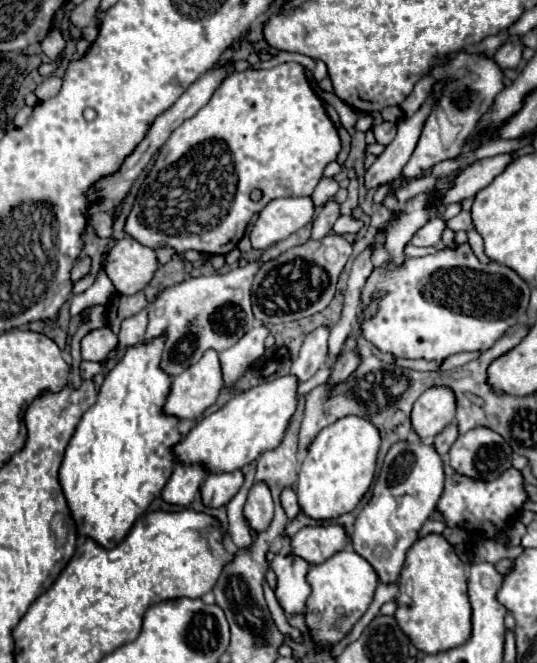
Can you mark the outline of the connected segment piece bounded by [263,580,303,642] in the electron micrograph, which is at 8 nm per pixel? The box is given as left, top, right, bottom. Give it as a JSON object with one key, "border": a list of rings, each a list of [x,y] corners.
{"border":[[[266,580],[263,582],[263,590],[271,616],[279,631],[284,635],[289,635],[296,642],[303,642],[303,636],[301,636],[301,633],[289,625],[287,614],[285,614],[284,610],[281,608],[274,591],[270,588]]]}

